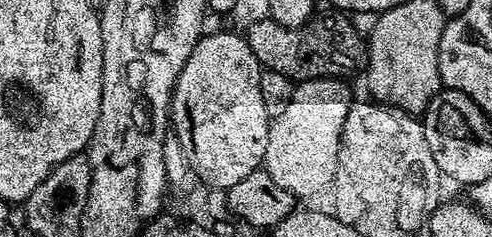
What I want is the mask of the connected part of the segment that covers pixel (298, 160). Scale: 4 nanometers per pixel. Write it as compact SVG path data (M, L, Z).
M313 78L293 91L291 104L269 123L269 139L263 169L291 195L309 198L321 189L332 187L341 146L341 133L347 120L351 98L344 81Z

